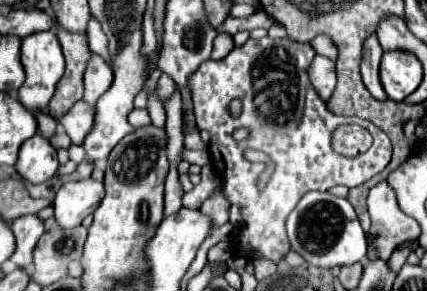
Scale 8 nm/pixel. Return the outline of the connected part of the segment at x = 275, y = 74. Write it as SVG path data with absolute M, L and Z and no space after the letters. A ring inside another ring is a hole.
M270 37L260 41L248 39L242 47L234 47L224 59L204 61L192 75L190 91L196 123L212 135L208 145L212 169L222 179L224 197L230 205L236 205L244 217L244 225L232 239L236 255L244 259L262 255L272 263L280 263L290 251L284 223L302 195L314 189L328 191L334 185L362 185L390 163L392 143L376 125L356 116L345 117L328 111L308 79L308 67L314 55L310 43ZM234 97L242 99L244 105L236 119L228 113L228 103ZM352 123L368 129L374 139L372 147L360 153L360 157L346 157L332 149L332 133L336 127ZM236 127L246 127L250 131L248 139L234 141L232 131ZM246 149L264 151L274 163L264 189L258 187L258 177L266 169L266 163L244 159Z

